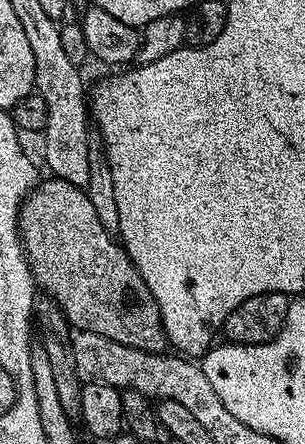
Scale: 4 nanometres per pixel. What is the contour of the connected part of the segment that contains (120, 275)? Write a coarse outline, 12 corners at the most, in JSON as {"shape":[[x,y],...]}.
{"shape":[[84,188],[21,202],[36,284],[74,330],[166,352],[161,308]]}

